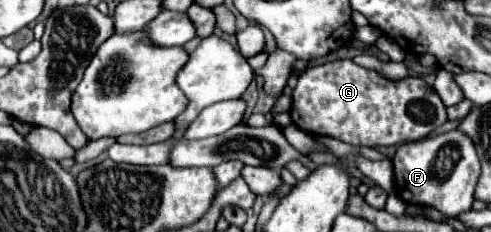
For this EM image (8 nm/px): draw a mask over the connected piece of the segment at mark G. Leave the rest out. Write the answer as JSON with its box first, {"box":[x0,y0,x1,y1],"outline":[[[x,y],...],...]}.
{"box":[291,59,447,147],"outline":[[[339,59],[339,61],[329,61],[323,65],[309,67],[299,75],[299,83],[293,89],[291,119],[299,129],[311,135],[327,135],[351,145],[375,147],[375,145],[407,143],[427,137],[431,131],[435,131],[447,121],[447,107],[441,103],[439,95],[435,95],[435,89],[429,87],[421,77],[407,75],[405,79],[393,81],[383,77],[375,69],[359,67],[349,59]]]}

